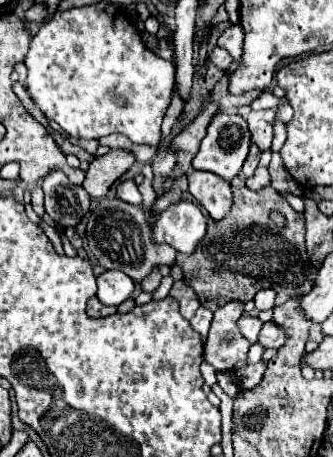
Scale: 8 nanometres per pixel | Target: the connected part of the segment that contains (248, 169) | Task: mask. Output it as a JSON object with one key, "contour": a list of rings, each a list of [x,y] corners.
{"contour":[[[250,146],[250,154],[248,154],[248,158],[246,158],[244,166],[242,166],[242,174],[246,178],[250,178],[254,174],[254,170],[256,170],[258,162],[260,162],[260,150],[258,150],[258,146]]]}

